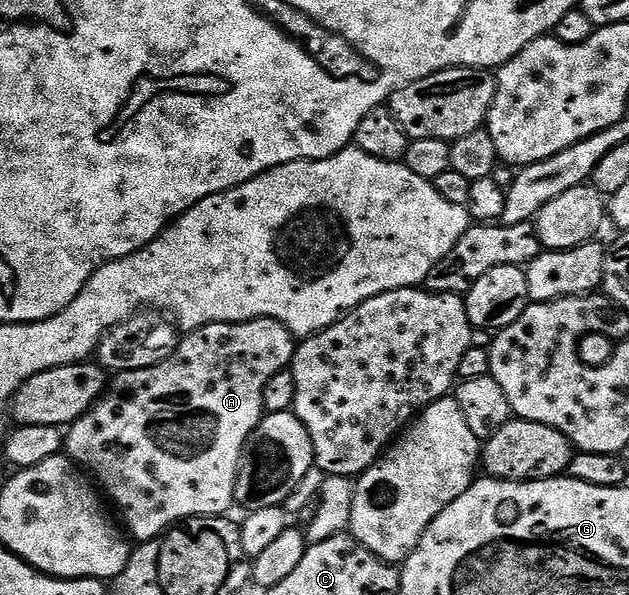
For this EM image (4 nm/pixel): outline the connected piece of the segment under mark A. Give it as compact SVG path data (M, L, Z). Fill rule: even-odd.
M249 319L243 323L213 323L183 334L179 338L178 348L167 360L153 364L151 368L123 371L113 376L106 394L94 404L92 410L70 424L65 432L65 454L73 459L83 472L89 473L92 479L92 474L94 474L93 482L99 488L102 486L106 490L107 497L118 506L118 511L122 514L123 521L126 522L125 530L135 540L155 539L169 527L173 527L175 523L184 519L201 519L204 515L225 516L229 512L226 510L235 506L234 490L238 480L238 466L242 460L242 450L246 448L248 437L256 429L256 425L262 420L264 414L262 409L264 385L268 385L268 381L276 377L276 373L287 370L293 364L295 346L296 336L275 319Z

